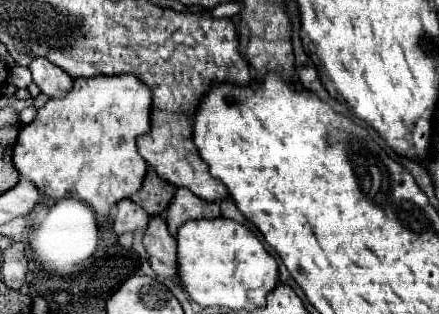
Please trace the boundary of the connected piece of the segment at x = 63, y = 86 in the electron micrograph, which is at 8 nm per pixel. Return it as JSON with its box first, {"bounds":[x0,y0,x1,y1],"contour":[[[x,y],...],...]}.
{"bounds":[29,58,73,98],"contour":[[[35,58],[29,64],[29,70],[33,74],[33,82],[49,98],[63,98],[73,88],[73,78],[45,58]]]}

